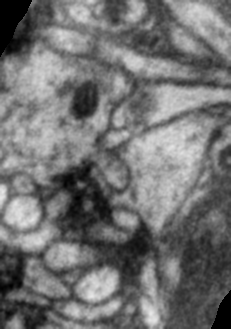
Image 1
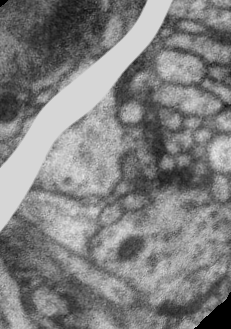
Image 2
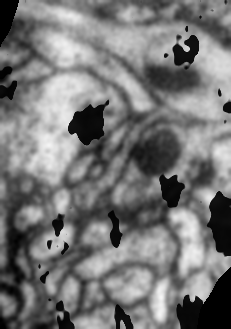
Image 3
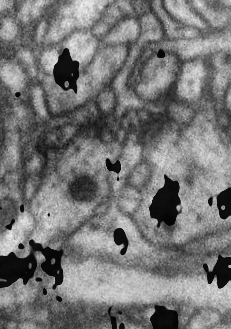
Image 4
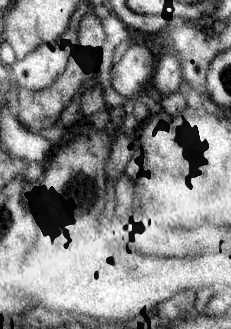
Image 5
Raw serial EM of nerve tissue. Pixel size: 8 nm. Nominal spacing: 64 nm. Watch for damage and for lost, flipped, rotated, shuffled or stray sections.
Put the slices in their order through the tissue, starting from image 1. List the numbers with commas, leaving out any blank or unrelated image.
1, 2, 4, 5, 3

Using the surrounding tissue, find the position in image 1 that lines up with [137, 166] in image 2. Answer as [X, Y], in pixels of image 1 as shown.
[111, 174]

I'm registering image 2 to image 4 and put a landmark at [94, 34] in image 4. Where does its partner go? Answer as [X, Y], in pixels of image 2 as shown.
[206, 70]

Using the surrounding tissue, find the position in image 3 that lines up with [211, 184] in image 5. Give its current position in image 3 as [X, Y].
[32, 106]

